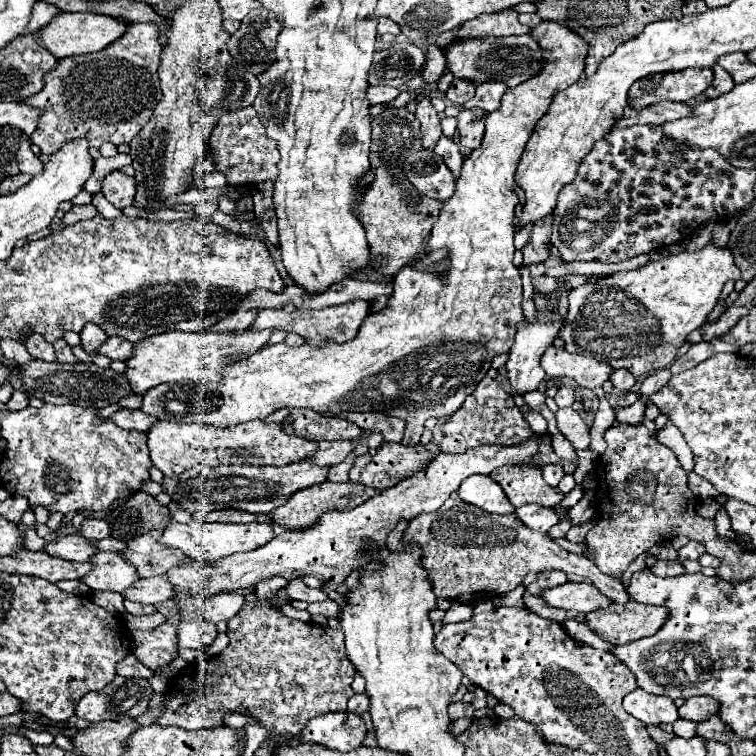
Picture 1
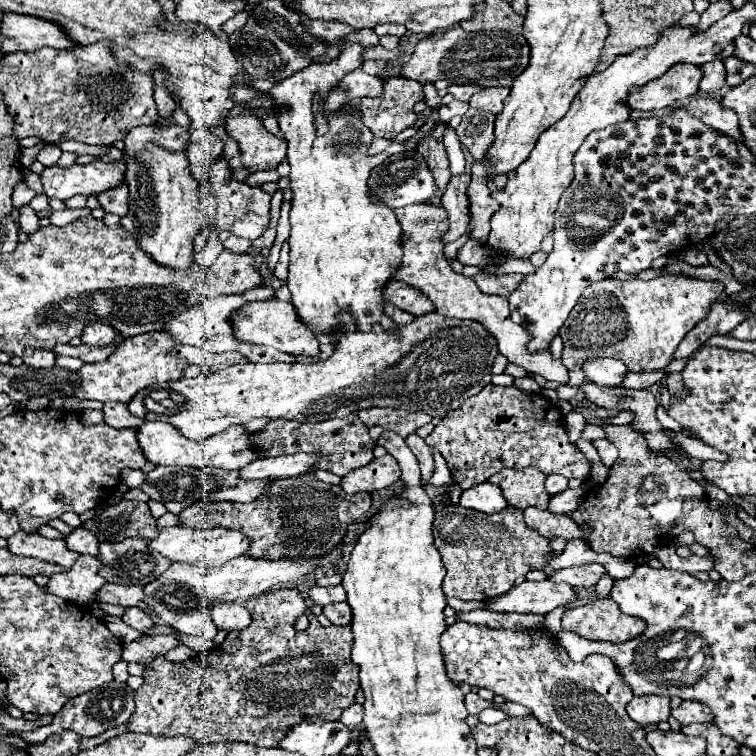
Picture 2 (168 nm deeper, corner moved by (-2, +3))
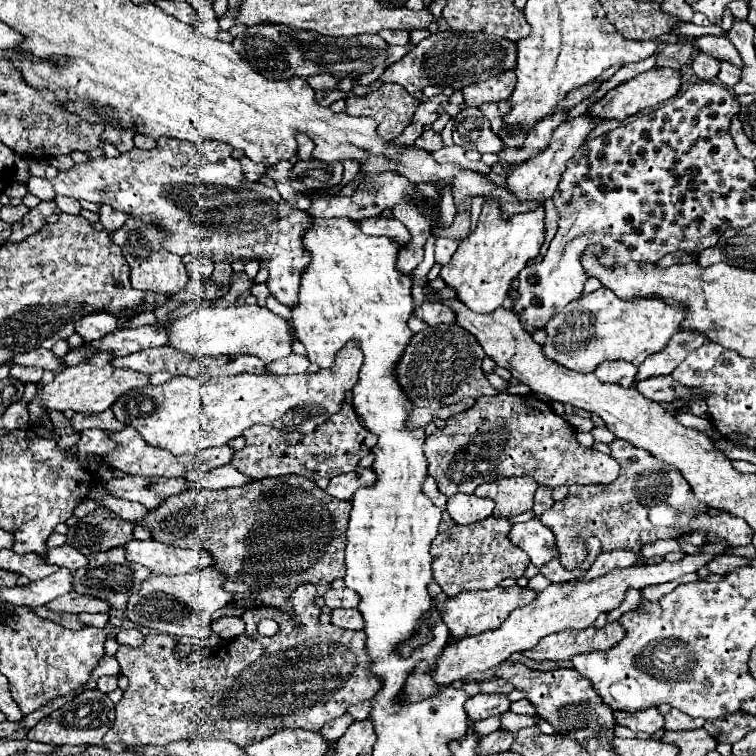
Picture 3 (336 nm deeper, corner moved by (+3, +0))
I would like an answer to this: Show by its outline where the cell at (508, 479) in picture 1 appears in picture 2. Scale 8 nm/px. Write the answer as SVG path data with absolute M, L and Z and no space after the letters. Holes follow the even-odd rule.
M503 468L499 474L493 474L489 482L499 484L509 506L525 510L527 506L535 506L545 510L549 506L551 496L545 490L545 474L535 468Z

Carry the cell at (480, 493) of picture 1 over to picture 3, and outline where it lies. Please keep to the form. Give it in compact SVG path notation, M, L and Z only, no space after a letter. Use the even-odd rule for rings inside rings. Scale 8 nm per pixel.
M456 493L448 499L448 513L458 525L470 525L490 517L494 511L494 501L480 499L476 495Z

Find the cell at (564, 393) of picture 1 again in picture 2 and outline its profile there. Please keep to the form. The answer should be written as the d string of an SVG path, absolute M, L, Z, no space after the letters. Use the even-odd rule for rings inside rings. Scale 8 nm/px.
M661 274L651 280L605 278L593 282L579 298L569 320L559 330L563 338L561 362L569 370L567 386L560 386L558 399L568 401L583 384L581 364L587 358L617 358L629 370L663 370L673 362L675 348L683 336L695 328L711 310L711 304L723 294L719 280L703 280L687 274Z

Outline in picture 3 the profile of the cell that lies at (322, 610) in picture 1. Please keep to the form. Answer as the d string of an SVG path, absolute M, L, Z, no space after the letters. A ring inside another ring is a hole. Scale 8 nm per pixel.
M334 609L332 623L342 629L362 629L362 615L358 609Z

